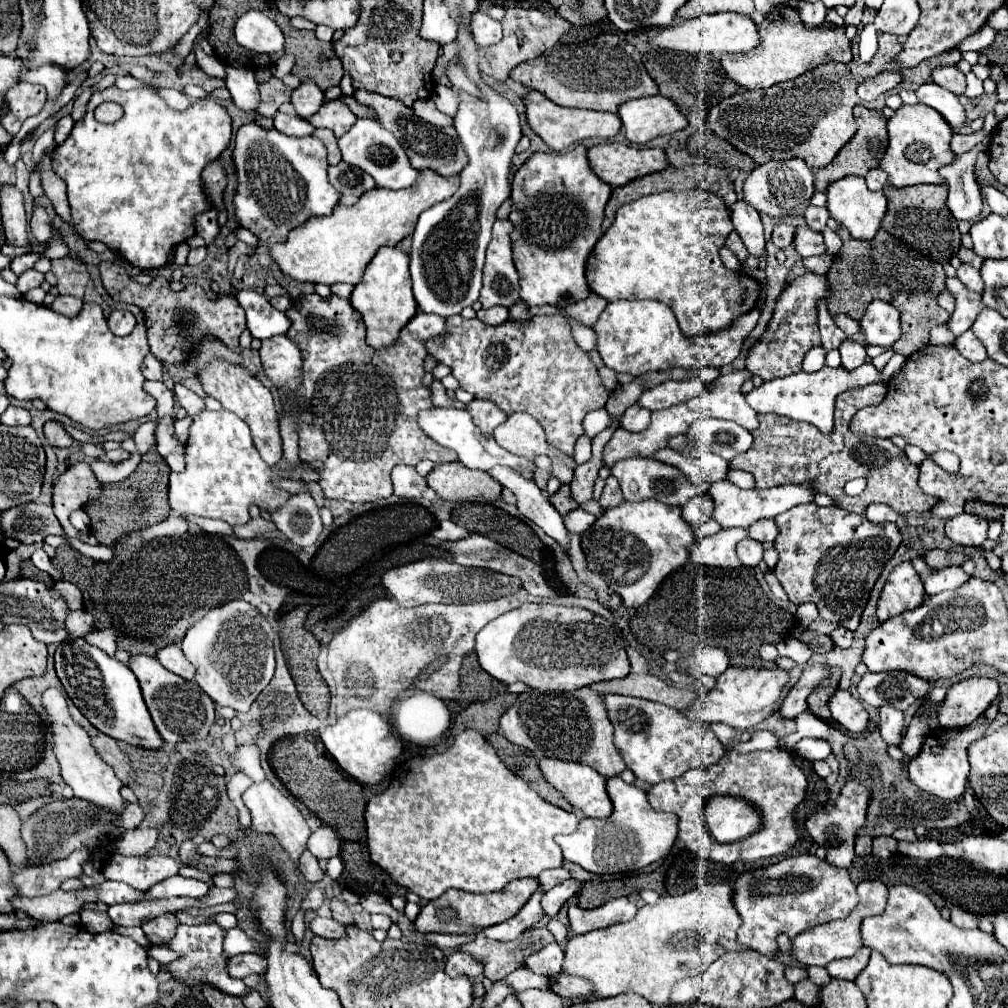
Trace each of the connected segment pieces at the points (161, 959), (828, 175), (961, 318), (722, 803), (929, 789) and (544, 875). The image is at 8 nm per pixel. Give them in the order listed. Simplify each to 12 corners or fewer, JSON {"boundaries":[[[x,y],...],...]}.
{"boundaries":[[[166,945],[152,947],[148,957],[156,959],[160,965],[176,961],[174,953]],[[854,107],[856,135],[814,171],[814,187],[864,177],[888,147],[886,117]],[[956,277],[944,285],[956,295],[948,325],[962,335],[984,309],[982,293],[970,293]],[[714,797],[706,823],[720,843],[738,841],[758,829],[746,801]],[[934,731],[910,761],[910,779],[944,801],[962,797],[968,745],[986,733]],[[564,867],[546,869],[538,875],[542,891],[566,881],[570,873]]]}

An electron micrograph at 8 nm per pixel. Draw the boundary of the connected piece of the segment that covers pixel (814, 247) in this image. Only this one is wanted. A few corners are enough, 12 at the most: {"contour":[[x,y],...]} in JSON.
{"contour":[[798,227],[794,249],[802,257],[826,253],[822,233]]}

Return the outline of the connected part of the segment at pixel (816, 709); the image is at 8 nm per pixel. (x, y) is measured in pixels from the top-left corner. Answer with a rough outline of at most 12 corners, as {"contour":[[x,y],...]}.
{"contour":[[830,667],[828,679],[808,695],[808,709],[830,721],[828,701],[838,687],[840,671]]}

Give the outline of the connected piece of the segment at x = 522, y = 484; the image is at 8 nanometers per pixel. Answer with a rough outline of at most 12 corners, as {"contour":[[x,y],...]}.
{"contour":[[508,467],[488,473],[516,495],[518,511],[568,553],[562,515],[536,483]]}

